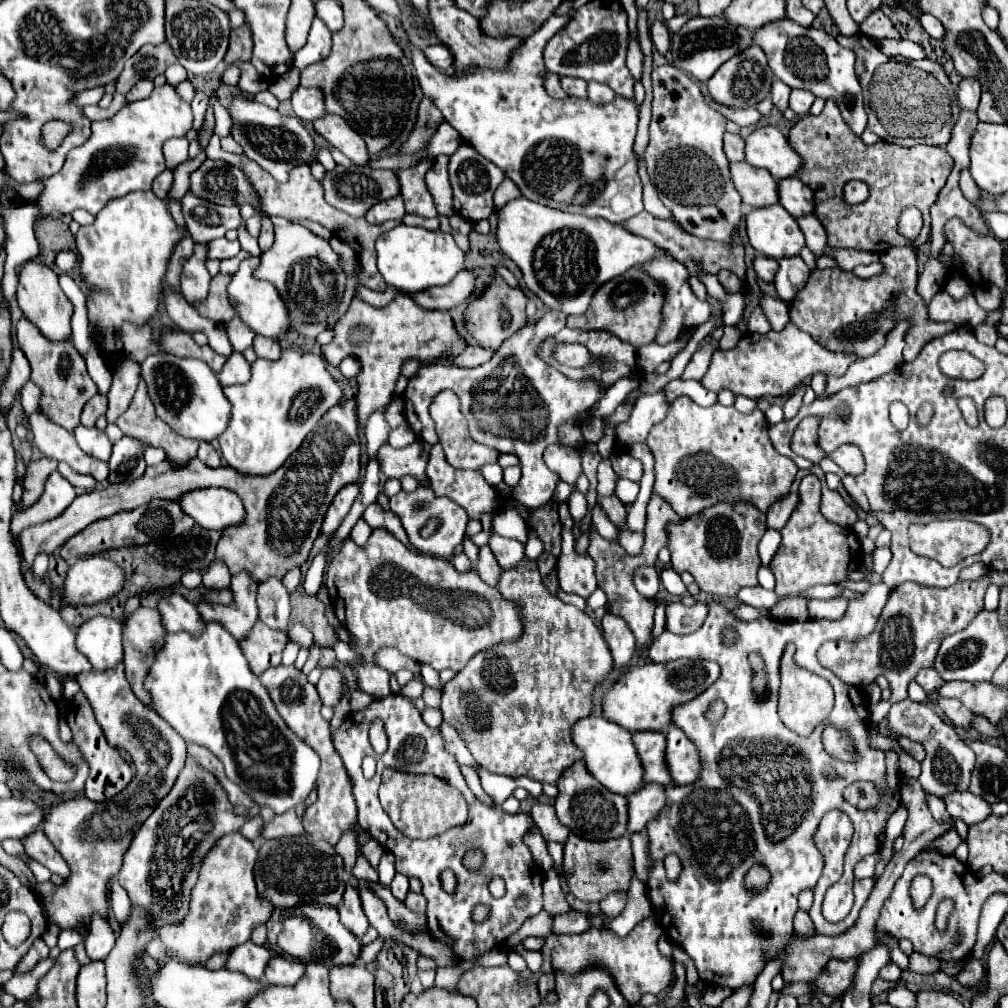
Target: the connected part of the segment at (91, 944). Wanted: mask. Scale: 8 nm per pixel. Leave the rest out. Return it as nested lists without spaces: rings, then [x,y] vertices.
[[[93,913],[91,921],[89,921],[89,935],[85,941],[87,955],[93,961],[103,961],[109,955],[109,951],[113,949],[113,945],[115,945],[115,935],[113,935],[109,921],[105,917]]]

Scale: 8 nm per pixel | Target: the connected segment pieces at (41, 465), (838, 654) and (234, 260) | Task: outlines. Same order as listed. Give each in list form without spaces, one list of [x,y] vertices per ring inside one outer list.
[[[37,459],[27,465],[21,509],[27,509],[27,505],[33,505],[43,495],[45,481],[53,471],[57,471],[57,461],[51,461],[51,459]]]
[[[987,575],[981,581],[963,581],[947,589],[925,587],[911,581],[897,585],[895,589],[891,589],[891,595],[887,599],[887,605],[883,607],[873,637],[855,643],[827,643],[823,649],[819,649],[819,661],[823,667],[831,669],[839,679],[855,687],[865,687],[879,675],[883,675],[889,681],[893,691],[891,698],[869,705],[871,722],[880,723],[893,703],[907,699],[907,687],[915,679],[915,675],[925,667],[933,667],[941,641],[965,629],[983,609],[983,593],[987,585]]]
[[[239,251],[235,257],[231,257],[231,259],[225,259],[225,261],[221,261],[221,273],[227,273],[227,275],[233,275],[237,269],[239,269],[239,263],[245,259],[245,257],[249,257],[251,253],[247,253],[247,251]]]

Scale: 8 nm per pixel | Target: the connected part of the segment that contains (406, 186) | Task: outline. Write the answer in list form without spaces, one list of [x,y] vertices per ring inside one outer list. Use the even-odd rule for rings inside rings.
[[[421,157],[415,167],[397,171],[401,197],[405,201],[405,211],[411,215],[437,217],[435,203],[431,201],[431,195],[427,193],[427,187],[425,187],[425,173],[431,169],[431,165],[433,165],[431,157]]]

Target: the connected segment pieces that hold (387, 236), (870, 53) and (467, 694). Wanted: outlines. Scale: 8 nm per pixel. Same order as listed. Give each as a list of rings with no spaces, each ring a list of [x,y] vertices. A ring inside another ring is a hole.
[[[397,225],[377,239],[377,267],[389,287],[403,293],[419,293],[441,287],[451,281],[465,263],[465,253],[455,245],[453,237],[443,231],[427,231],[423,227]]]
[[[839,35],[837,43],[841,47],[853,49],[853,53],[857,55],[855,71],[859,77],[863,77],[865,89],[869,87],[875,69],[881,65],[883,73],[881,73],[881,83],[879,83],[879,89],[881,89],[879,91],[879,119],[877,119],[877,115],[873,115],[873,111],[869,111],[871,113],[869,123],[867,123],[869,131],[879,135],[883,141],[899,145],[899,147],[913,147],[913,145],[921,145],[921,143],[945,147],[949,143],[951,129],[953,129],[955,121],[959,119],[959,111],[961,111],[959,103],[955,101],[957,93],[953,91],[949,75],[945,79],[945,73],[937,73],[933,69],[921,71],[917,67],[917,63],[907,57],[887,57],[871,37]],[[863,61],[865,61],[865,75],[863,75]],[[889,79],[895,79],[895,85],[897,85],[895,93],[893,93],[893,85],[887,87],[887,83],[891,83]],[[909,109],[911,109],[911,127],[909,127]]]
[[[523,559],[515,569],[502,569],[502,572],[497,591],[505,601],[517,605],[523,633],[513,641],[503,641],[473,655],[471,661],[443,685],[443,721],[459,733],[475,761],[487,771],[507,777],[525,775],[541,783],[557,785],[561,773],[583,759],[581,749],[571,739],[571,727],[579,719],[593,715],[593,691],[613,669],[613,657],[597,623],[585,611],[549,593],[535,561]]]

